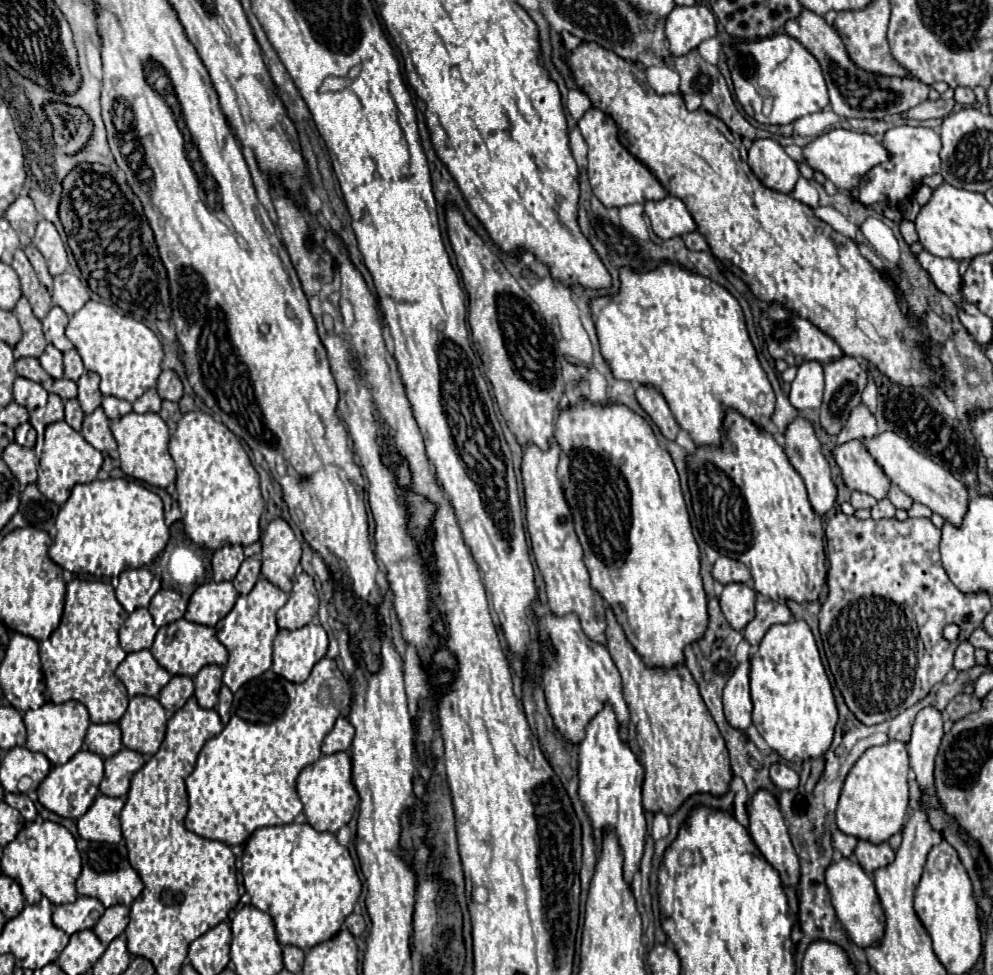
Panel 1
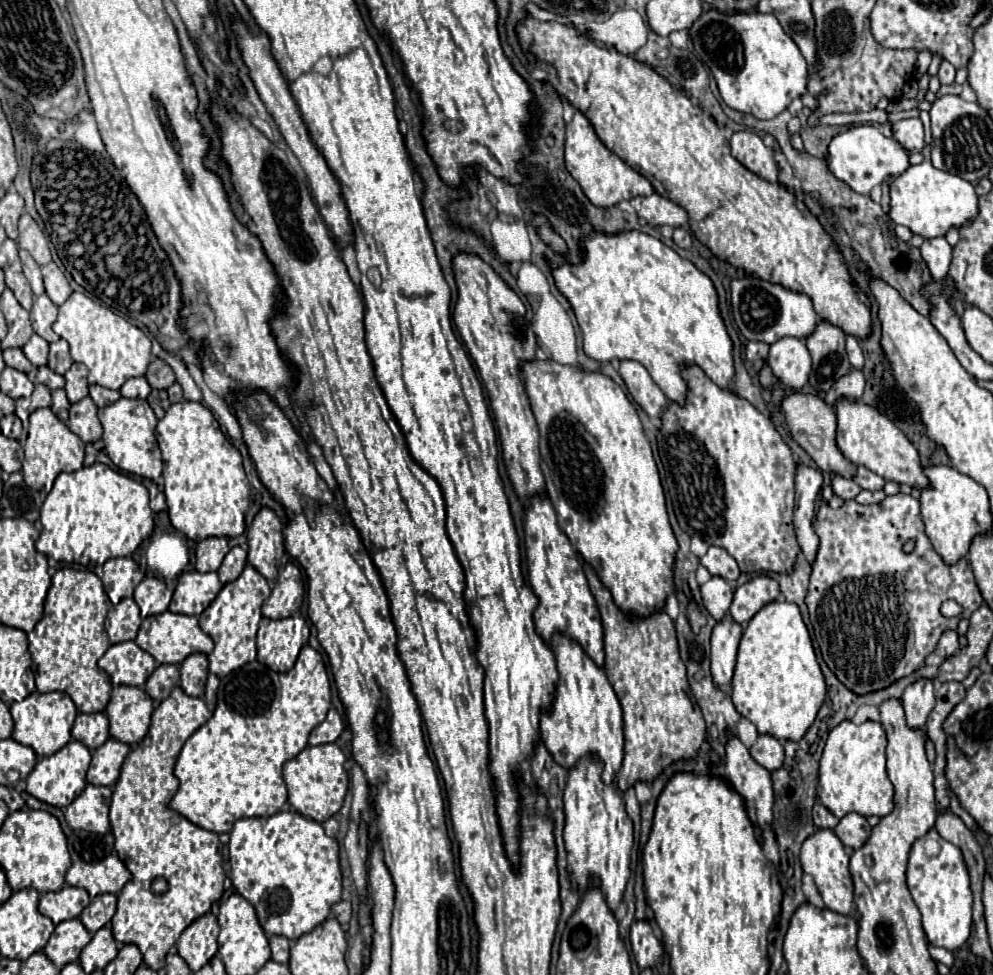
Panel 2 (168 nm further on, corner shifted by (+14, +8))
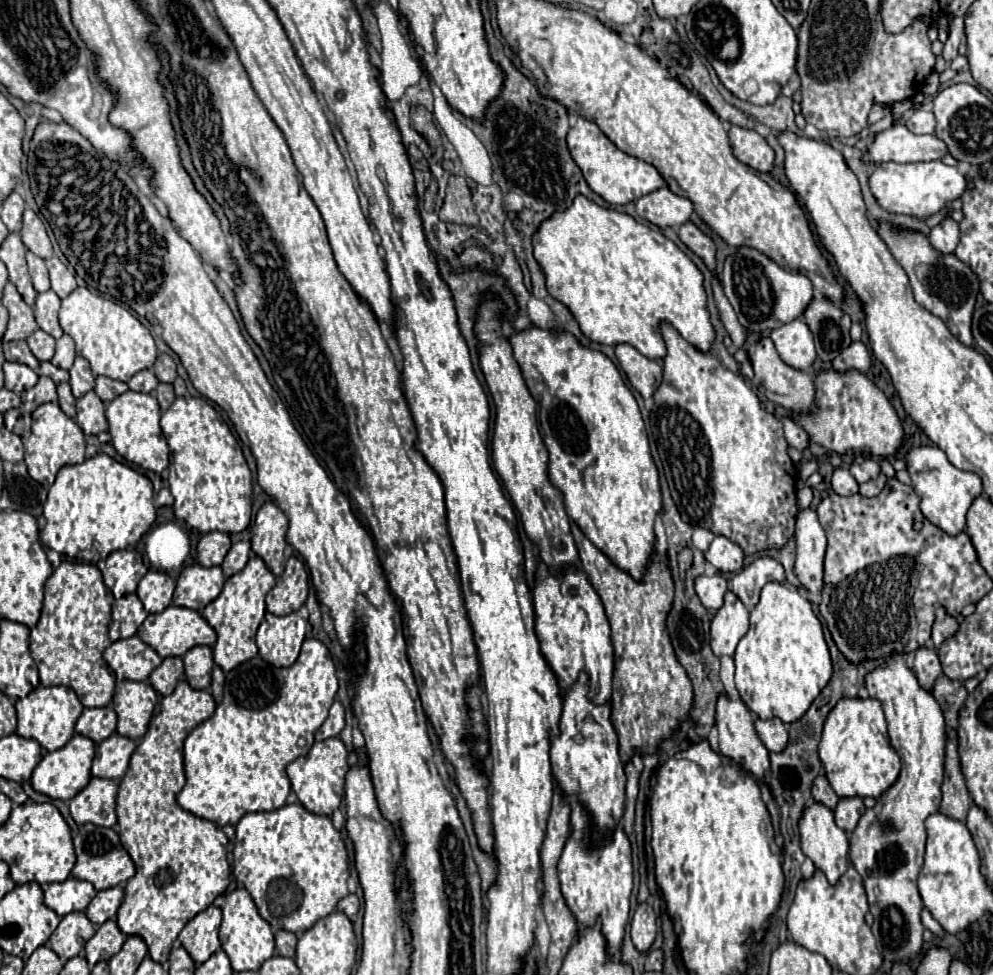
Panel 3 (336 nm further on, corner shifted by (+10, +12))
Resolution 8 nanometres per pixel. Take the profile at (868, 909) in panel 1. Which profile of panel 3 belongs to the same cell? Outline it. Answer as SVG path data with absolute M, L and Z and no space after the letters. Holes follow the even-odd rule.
M812 802L802 810L802 820L798 822L798 830L804 854L814 862L816 868L820 868L826 874L830 884L836 884L848 866L848 836L842 828L836 826L832 810L822 802Z

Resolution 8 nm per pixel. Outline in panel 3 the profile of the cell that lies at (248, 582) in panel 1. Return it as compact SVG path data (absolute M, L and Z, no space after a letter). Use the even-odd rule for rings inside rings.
M236 542L236 544L232 544L232 548L230 548L230 552L226 554L226 560L222 562L222 572L224 572L224 576L226 578L230 578L232 574L236 574L236 572L240 572L244 566L246 566L246 562L248 562L248 558L250 558L250 542Z

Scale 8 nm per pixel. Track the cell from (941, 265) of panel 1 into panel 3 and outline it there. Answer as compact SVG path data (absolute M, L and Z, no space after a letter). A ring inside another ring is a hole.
M952 218L942 220L936 228L932 228L930 232L930 244L942 252L942 254L952 254L954 248L958 246L960 240L960 230L958 230L958 222L954 222Z

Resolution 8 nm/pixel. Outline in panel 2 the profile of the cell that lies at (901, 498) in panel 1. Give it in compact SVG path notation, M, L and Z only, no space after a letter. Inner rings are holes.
M864 466L858 468L858 472L856 472L856 476L854 476L854 482L856 482L858 486L862 486L864 490L870 490L870 492L882 490L884 484L886 484L886 480L884 480L882 476L874 474L872 470L868 470L868 468L864 468Z

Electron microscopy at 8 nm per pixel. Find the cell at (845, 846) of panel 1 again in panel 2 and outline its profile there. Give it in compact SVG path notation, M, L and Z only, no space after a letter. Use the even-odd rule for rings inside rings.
M820 802L814 804L814 808L812 808L812 818L814 818L816 828L830 828L830 830L834 830L834 828L838 826L838 818L836 818L834 814L830 814Z

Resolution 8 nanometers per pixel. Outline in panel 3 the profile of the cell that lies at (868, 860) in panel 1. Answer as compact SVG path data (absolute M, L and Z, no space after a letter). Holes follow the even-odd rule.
M844 796L838 800L836 808L834 808L834 818L836 818L836 824L842 828L842 830L848 830L852 832L860 820L860 816L864 814L866 806L862 802L862 798L858 796Z

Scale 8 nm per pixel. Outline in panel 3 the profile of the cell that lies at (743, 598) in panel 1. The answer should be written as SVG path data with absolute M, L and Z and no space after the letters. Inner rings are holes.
M698 576L694 580L694 590L708 610L718 610L724 604L724 592L728 590L728 584L722 576Z

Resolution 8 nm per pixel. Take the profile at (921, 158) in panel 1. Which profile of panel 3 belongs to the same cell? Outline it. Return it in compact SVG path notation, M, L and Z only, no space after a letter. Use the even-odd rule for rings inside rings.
M914 110L908 118L906 118L906 128L914 134L934 134L936 128L936 120L934 114L928 110Z

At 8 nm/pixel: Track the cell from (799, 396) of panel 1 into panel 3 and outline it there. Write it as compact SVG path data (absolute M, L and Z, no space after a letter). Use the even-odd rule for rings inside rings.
M802 318L792 320L790 324L784 324L782 328L776 328L770 334L770 338L774 340L780 358L788 366L796 370L812 368L812 362L816 360L816 350L814 350L812 332Z

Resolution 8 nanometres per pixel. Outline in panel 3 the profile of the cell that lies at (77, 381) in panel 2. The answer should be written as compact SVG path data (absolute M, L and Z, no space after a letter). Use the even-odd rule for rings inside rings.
M78 356L70 368L70 386L74 398L80 398L94 388L94 376L90 372L90 364L82 356Z

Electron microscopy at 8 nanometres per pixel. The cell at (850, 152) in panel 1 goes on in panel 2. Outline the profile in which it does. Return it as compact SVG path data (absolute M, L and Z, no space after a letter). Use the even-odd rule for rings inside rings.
M858 124L850 126L844 132L838 132L830 144L828 144L828 156L826 156L830 174L838 176L844 184L848 184L854 192L870 194L870 190L890 175L900 175L906 172L910 166L908 162L908 150L904 150L894 138L886 138L876 126L872 124Z

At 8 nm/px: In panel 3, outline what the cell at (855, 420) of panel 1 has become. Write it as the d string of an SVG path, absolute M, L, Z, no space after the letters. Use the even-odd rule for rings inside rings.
M852 342L850 348L846 348L846 352L840 352L834 360L832 360L832 368L834 370L850 370L856 368L860 372L866 372L872 364L870 352L862 342Z

